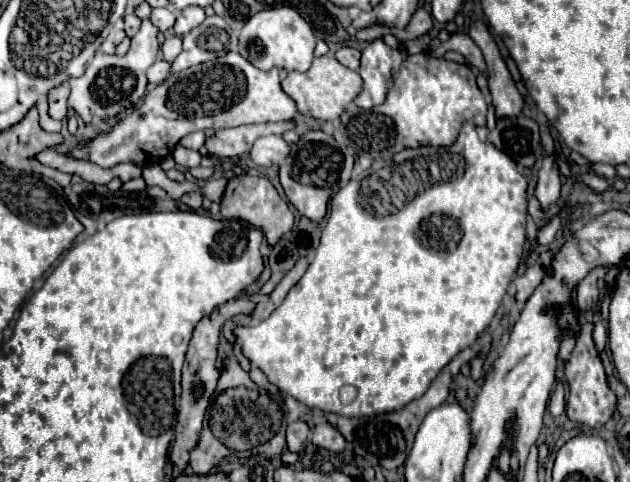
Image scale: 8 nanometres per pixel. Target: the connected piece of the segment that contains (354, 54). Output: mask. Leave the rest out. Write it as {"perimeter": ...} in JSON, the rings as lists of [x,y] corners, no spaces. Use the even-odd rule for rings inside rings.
{"perimeter":[[[341,47],[341,49],[335,53],[335,57],[337,57],[337,61],[339,61],[341,65],[345,65],[345,67],[349,67],[349,69],[353,69],[353,71],[359,69],[359,57],[361,57],[359,49]]]}

